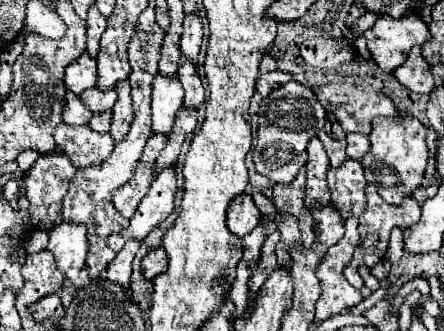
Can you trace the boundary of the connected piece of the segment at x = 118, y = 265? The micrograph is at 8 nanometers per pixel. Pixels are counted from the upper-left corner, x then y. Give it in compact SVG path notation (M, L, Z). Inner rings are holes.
M134 240L134 242L128 242L120 252L118 256L108 264L108 276L110 280L122 284L124 288L130 286L130 274L132 274L132 260L138 252L138 246L142 242L140 240Z

